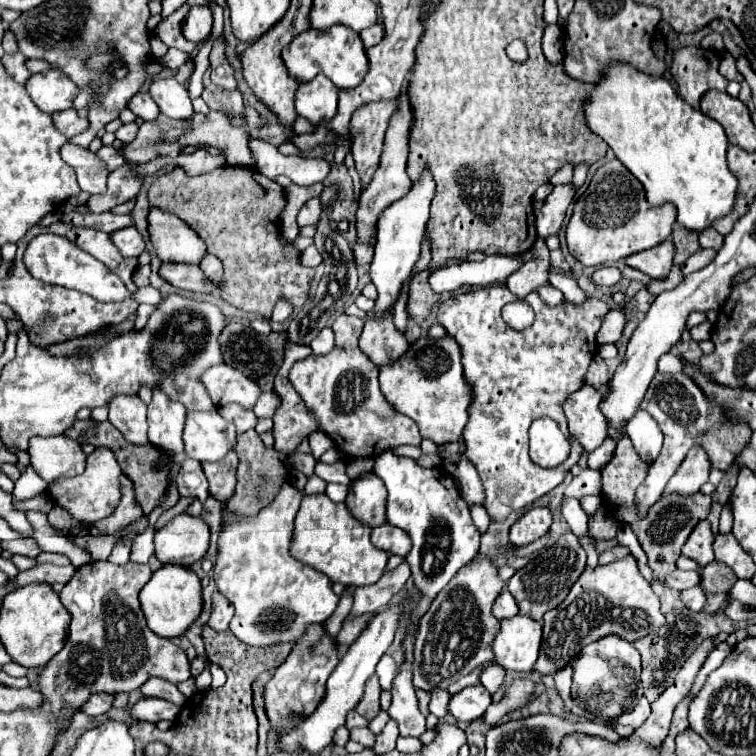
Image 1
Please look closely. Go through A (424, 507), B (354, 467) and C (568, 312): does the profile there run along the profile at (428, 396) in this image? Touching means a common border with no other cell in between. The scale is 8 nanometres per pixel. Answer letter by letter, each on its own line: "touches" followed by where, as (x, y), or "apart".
A: apart
B: apart
C: touches (466, 379)

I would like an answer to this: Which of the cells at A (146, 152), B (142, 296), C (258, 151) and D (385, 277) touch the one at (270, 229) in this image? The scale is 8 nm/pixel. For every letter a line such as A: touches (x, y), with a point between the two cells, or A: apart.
A: touches (238, 166)
B: apart
C: touches (267, 177)
D: apart

